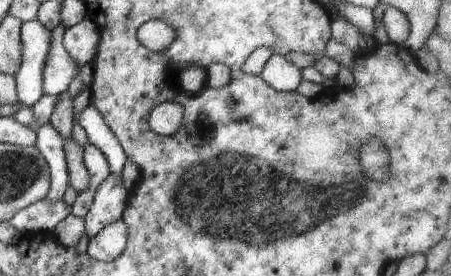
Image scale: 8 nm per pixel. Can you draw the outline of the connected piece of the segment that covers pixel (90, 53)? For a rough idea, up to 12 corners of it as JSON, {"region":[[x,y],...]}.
{"region":[[84,17],[64,32],[64,49],[79,64],[67,88],[72,99],[82,88],[81,69],[95,58],[100,34]]}

